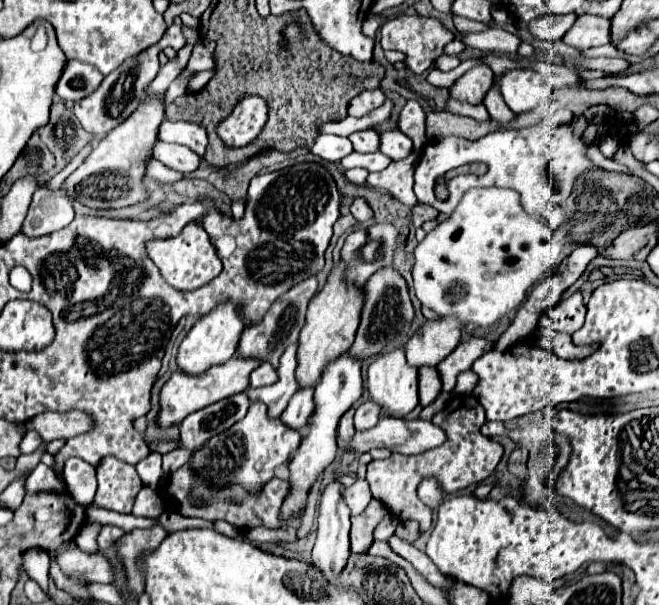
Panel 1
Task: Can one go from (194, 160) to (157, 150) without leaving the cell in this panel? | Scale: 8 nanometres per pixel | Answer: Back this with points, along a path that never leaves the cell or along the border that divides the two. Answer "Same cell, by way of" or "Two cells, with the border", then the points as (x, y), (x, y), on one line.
Same cell, by way of (176, 154)

